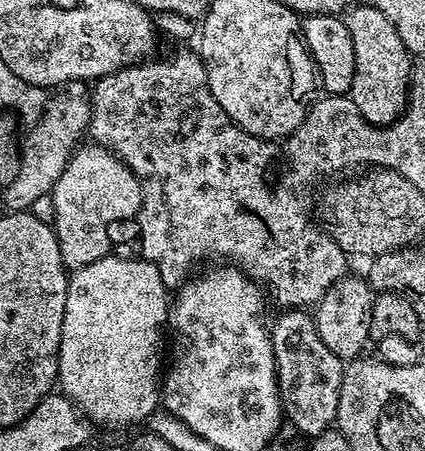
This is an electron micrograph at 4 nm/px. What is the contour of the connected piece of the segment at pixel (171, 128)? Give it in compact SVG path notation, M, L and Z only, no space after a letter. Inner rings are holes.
M180 47L169 57L157 56L107 73L91 86L91 117L87 127L91 140L105 149L111 149L121 161L125 161L134 176L140 178L140 186L144 188L138 214L139 252L143 260L152 261L160 268L162 283L169 287L184 284L184 272L191 261L200 261L217 253L220 257L229 257L232 260L229 262L235 263L247 277L263 286L271 300L273 297L280 307L315 306L326 295L328 288L349 272L349 258L329 234L316 238L311 230L304 227L304 217L297 208L300 201L296 201L292 193L280 193L280 197L276 197L276 209L272 209L272 217L268 217L268 189L261 185L260 178L269 172L268 168L272 165L273 146L261 138L251 137L244 129L226 123L218 99L214 99L208 86L208 69L204 61L199 52L192 50L191 53L186 48ZM248 189L252 189L256 197L264 193L264 197L260 197L260 205L256 205L256 221L260 221L260 229L264 229L264 233L268 233L268 225L272 225L276 245L284 245L284 249L256 249L256 245L252 245L248 229L256 233L256 221L248 217Z

